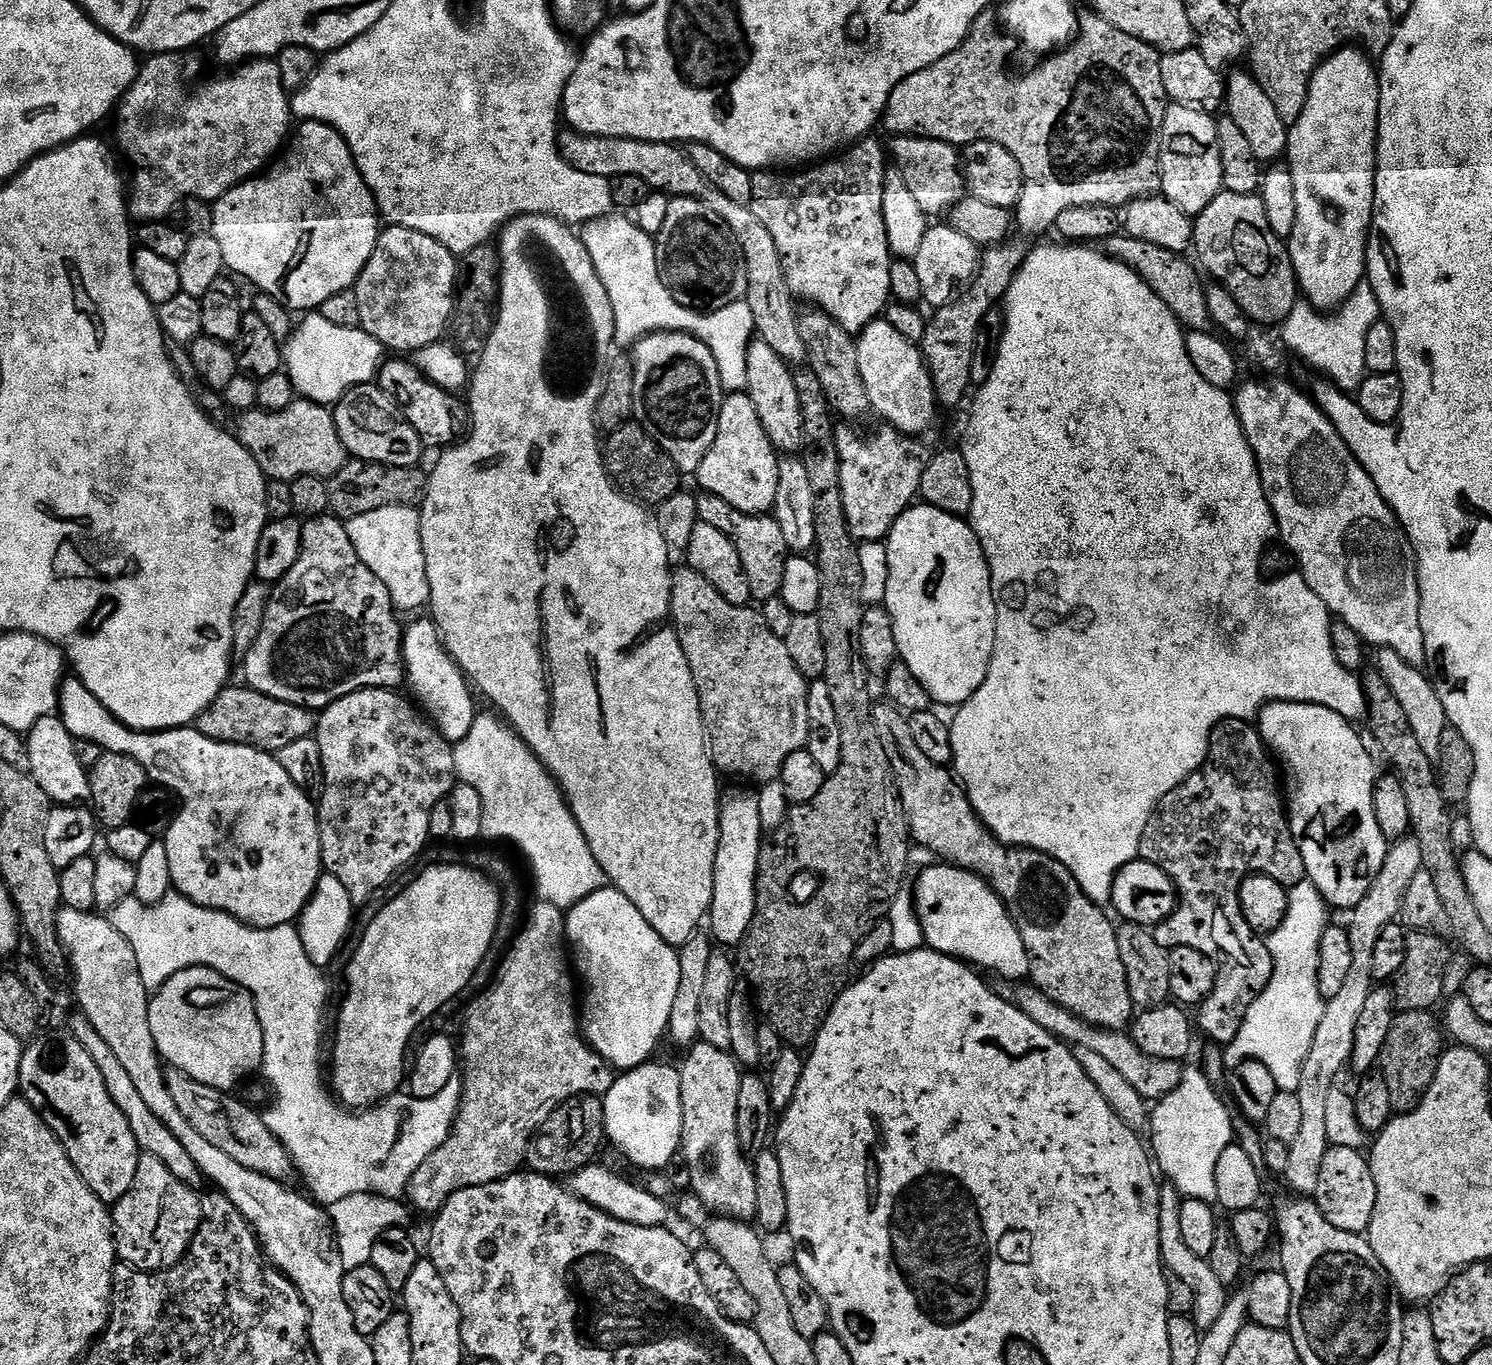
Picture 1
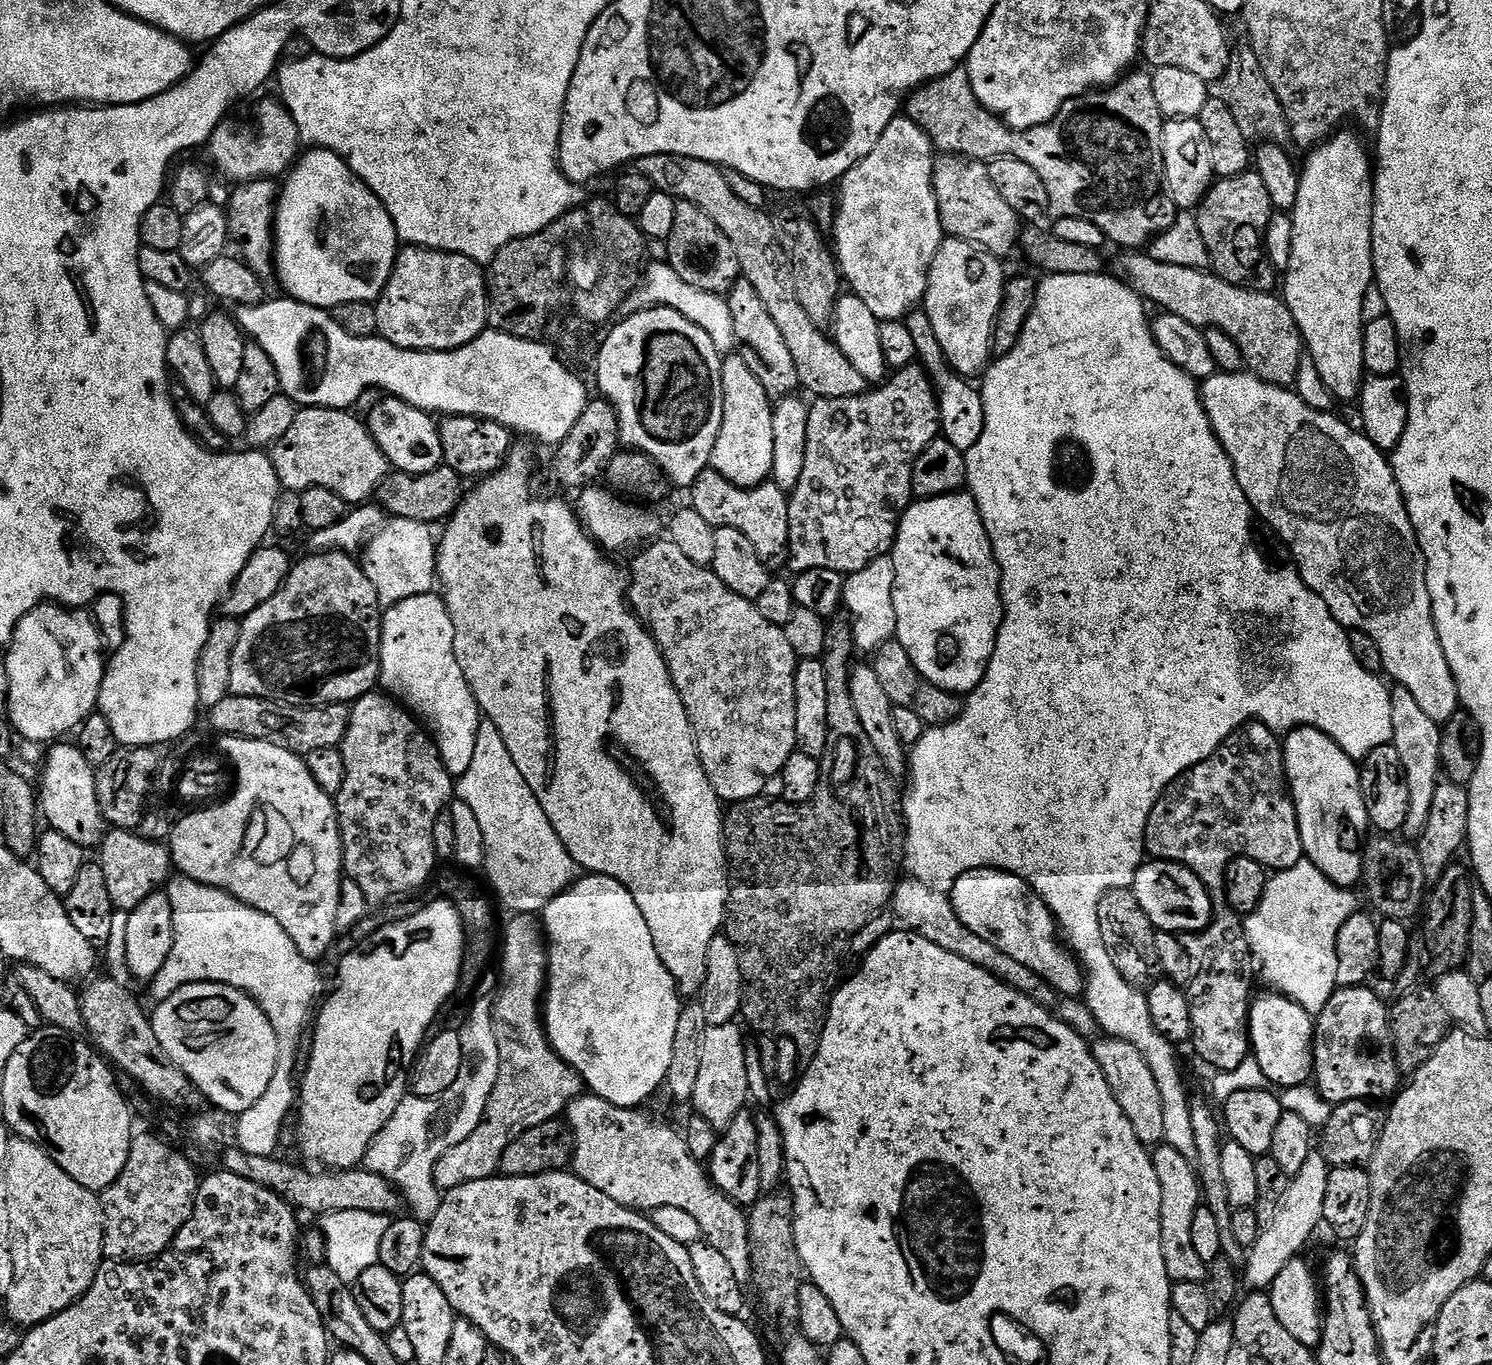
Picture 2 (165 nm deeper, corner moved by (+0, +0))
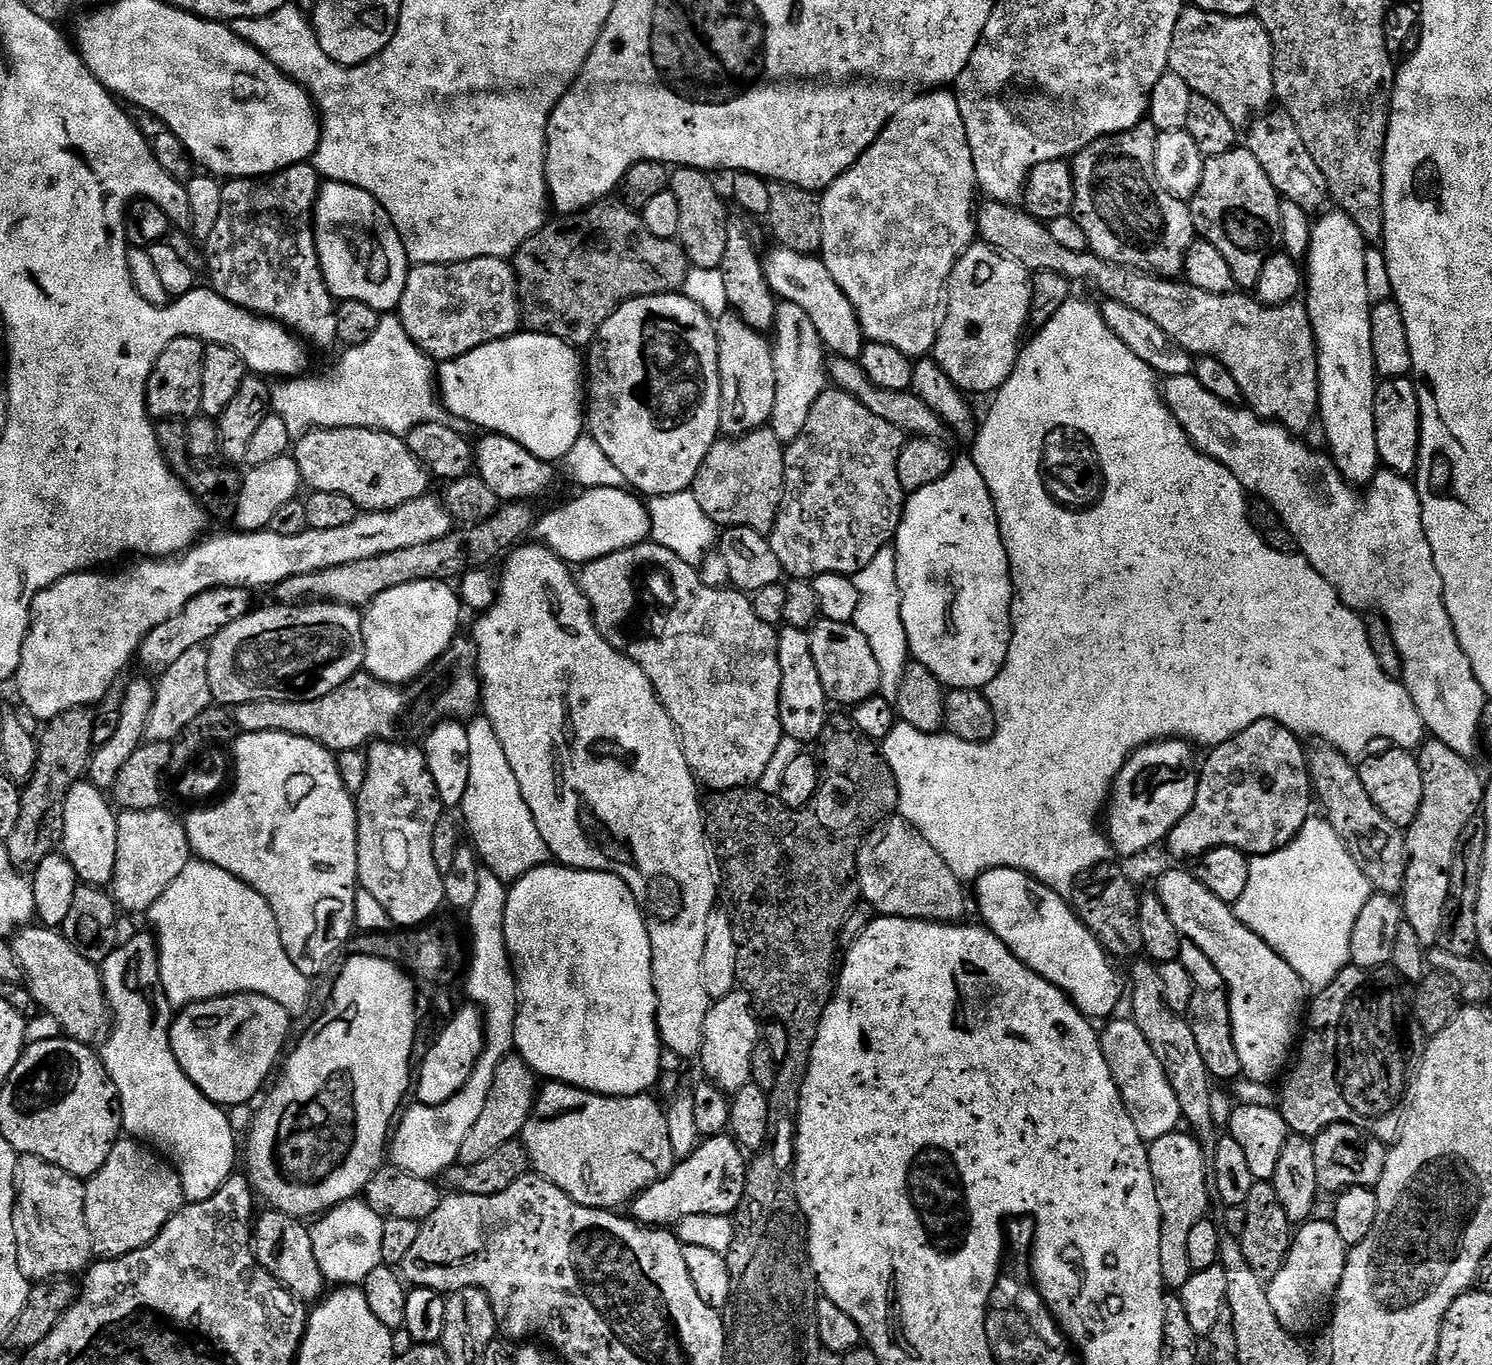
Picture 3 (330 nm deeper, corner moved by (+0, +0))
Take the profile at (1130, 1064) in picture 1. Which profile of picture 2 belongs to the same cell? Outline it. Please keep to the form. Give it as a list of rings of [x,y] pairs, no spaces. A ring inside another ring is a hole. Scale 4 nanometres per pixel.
[[[901,879],[896,885],[896,892],[892,895],[890,908],[895,913],[895,919],[907,931],[917,932],[919,936],[926,938],[926,942],[934,942],[934,946],[942,946],[942,950],[950,950],[950,954],[958,954],[958,958],[966,958],[966,962],[974,962],[974,966],[994,974],[994,978],[998,978],[1003,984],[1010,985],[1014,990],[1026,994],[1034,1002],[1041,1004],[1043,1008],[1054,1009],[1060,1020],[1066,1022],[1066,1026],[1070,1026],[1070,1030],[1074,1030],[1079,1036],[1092,1038],[1097,1035],[1096,1019],[1094,1014],[1090,1014],[1083,999],[1064,998],[1059,1001],[1061,1004],[1056,1006],[1057,992],[1045,980],[1038,978],[1038,974],[1034,974],[1034,970],[1026,970],[1026,966],[1022,966],[1022,962],[1010,958],[1010,954],[1002,954],[1002,950],[998,950],[998,946],[986,942],[986,938],[978,938],[978,934],[974,934],[974,930],[968,930],[966,926],[962,926],[951,899],[941,889],[928,888],[921,880]]]

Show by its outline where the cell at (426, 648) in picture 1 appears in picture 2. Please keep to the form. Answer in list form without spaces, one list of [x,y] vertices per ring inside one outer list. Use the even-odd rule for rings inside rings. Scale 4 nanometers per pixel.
[[[429,594],[406,598],[383,613],[380,622],[378,684],[387,695],[403,704],[420,721],[438,746],[442,766],[446,766],[448,773],[454,778],[464,776],[466,770],[470,770],[470,761],[474,759],[474,742],[478,742],[482,713],[466,682],[466,674],[462,674],[462,666],[458,666],[458,658],[454,654],[454,622],[450,622],[443,595]]]

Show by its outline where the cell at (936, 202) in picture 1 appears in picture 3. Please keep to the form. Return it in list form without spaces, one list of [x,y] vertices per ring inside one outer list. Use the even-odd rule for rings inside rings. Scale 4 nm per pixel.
[[[988,200],[979,205],[978,236],[989,248],[996,249],[1009,260],[1016,260],[1028,269],[1029,273],[1053,272],[1062,274],[1073,282],[1096,280],[1096,288],[1104,300],[1122,302],[1122,306],[1138,310],[1138,314],[1146,314],[1146,318],[1150,318],[1150,322],[1154,322],[1158,330],[1166,333],[1179,348],[1185,348],[1187,352],[1192,353],[1193,357],[1208,356],[1226,366],[1226,370],[1234,374],[1234,382],[1238,382],[1242,390],[1244,404],[1263,420],[1280,424],[1293,434],[1302,434],[1310,422],[1317,419],[1320,403],[1320,367],[1307,303],[1293,302],[1268,306],[1248,294],[1206,294],[1206,290],[1198,290],[1193,284],[1181,282],[1176,278],[1161,278],[1140,272],[1136,268],[1111,264],[1089,251],[1066,250],[1050,235],[1047,223],[1036,220],[1019,207],[1000,204],[997,200]]]

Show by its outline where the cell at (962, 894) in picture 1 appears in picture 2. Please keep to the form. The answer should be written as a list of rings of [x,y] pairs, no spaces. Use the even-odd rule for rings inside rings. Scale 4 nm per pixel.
[[[975,868],[955,880],[950,899],[962,926],[974,930],[978,938],[986,938],[986,942],[998,946],[1002,954],[1010,954],[1010,958],[1022,962],[1026,970],[1034,970],[1034,974],[1038,974],[1038,978],[1045,980],[1061,997],[1083,997],[1085,969],[1062,943],[1056,917],[1046,902],[1028,887],[1025,880],[999,868]]]

